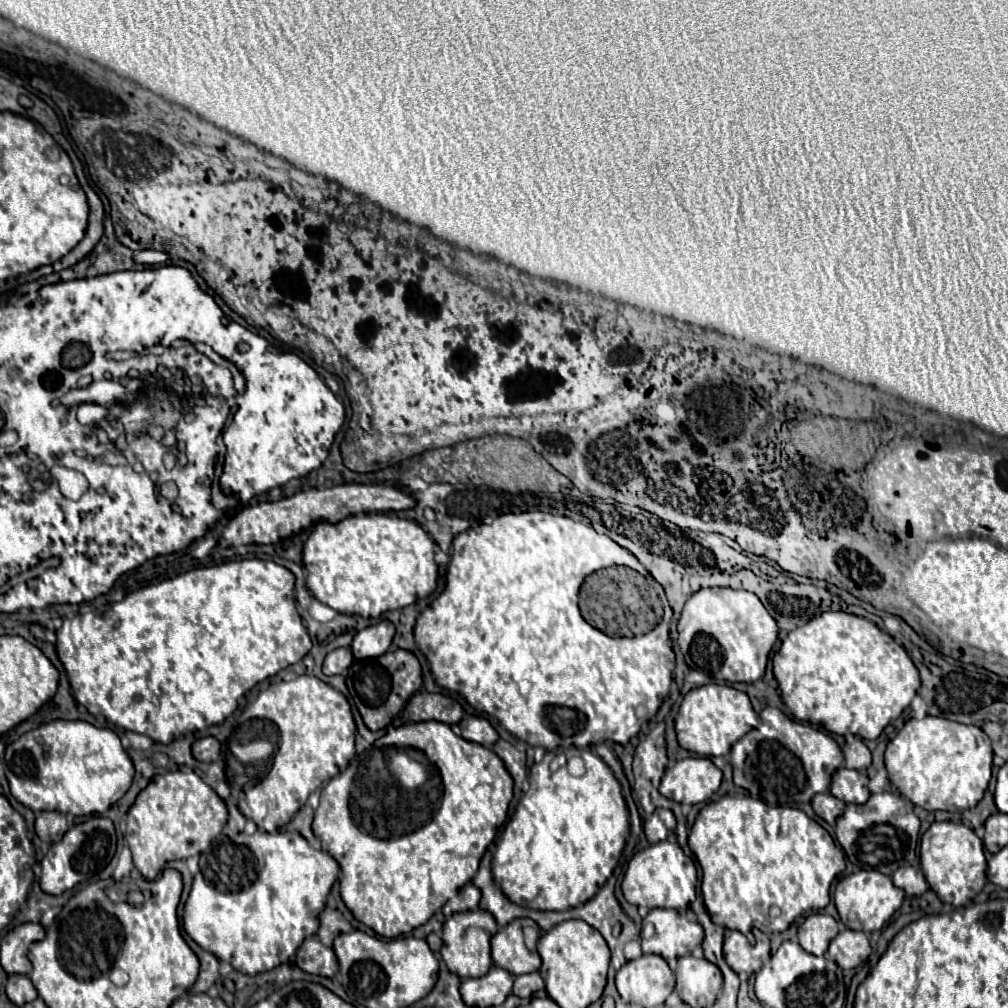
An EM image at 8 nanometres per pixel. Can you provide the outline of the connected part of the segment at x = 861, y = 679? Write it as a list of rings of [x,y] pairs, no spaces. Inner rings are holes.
[[[826,611],[806,622],[804,628],[790,632],[772,662],[782,700],[796,720],[818,724],[832,734],[852,732],[866,740],[878,738],[880,732],[910,706],[920,688],[920,676],[914,662],[890,634],[866,618],[842,611]]]

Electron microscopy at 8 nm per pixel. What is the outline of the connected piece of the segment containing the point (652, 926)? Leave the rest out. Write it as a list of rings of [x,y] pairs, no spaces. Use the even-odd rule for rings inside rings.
[[[654,908],[643,919],[640,935],[644,954],[658,954],[670,960],[692,954],[704,940],[704,928],[678,910]]]

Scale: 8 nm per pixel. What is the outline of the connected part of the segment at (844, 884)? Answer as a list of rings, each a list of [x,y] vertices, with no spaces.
[[[860,870],[856,874],[850,874],[838,880],[834,890],[834,902],[838,908],[840,920],[850,930],[862,930],[866,934],[880,930],[892,918],[892,914],[902,906],[902,900],[904,900],[904,892],[892,884],[890,876],[884,876],[878,870]]]

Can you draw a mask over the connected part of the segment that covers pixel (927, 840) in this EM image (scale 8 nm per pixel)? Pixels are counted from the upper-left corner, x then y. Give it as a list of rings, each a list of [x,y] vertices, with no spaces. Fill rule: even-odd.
[[[934,822],[920,840],[920,864],[936,896],[954,908],[966,906],[986,884],[986,858],[982,840],[964,824]]]

